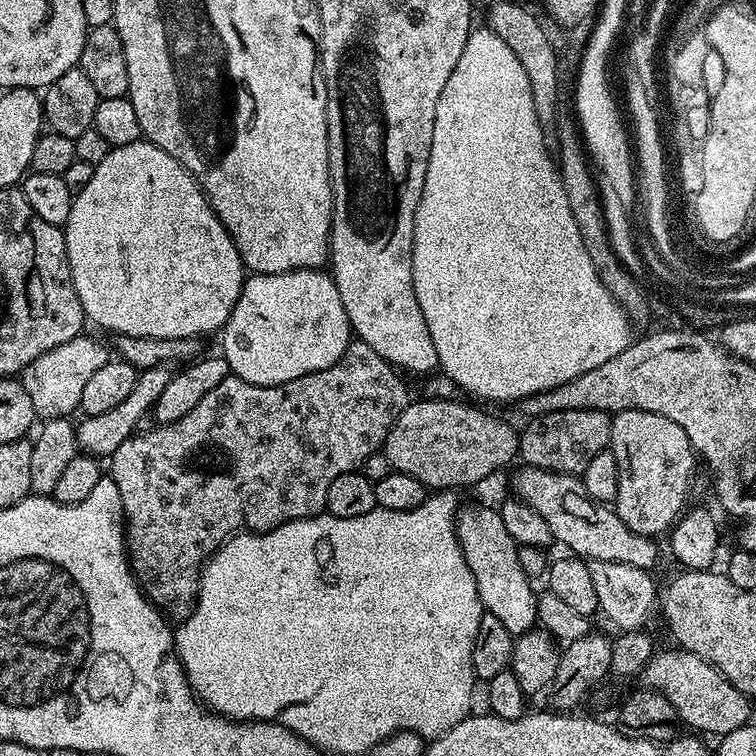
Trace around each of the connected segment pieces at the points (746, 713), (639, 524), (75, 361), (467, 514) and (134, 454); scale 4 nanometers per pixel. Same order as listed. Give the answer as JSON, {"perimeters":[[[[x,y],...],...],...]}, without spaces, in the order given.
{"perimeters":[[[[675,650],[676,652],[657,651],[642,671],[642,684],[653,692],[661,692],[678,710],[680,724],[689,724],[696,734],[709,732],[719,738],[738,730],[753,719],[753,701],[738,686],[734,686],[721,672],[714,670],[710,662],[698,658],[698,654]]],[[[626,410],[612,416],[612,438],[610,449],[617,462],[617,494],[614,509],[618,518],[634,534],[656,538],[659,532],[667,533],[678,517],[685,511],[684,499],[688,496],[688,483],[692,480],[692,471],[698,468],[698,457],[692,451],[690,438],[678,422],[662,418],[662,414],[650,414],[646,410]]],[[[81,334],[70,342],[62,342],[62,346],[54,346],[54,350],[46,350],[22,373],[22,383],[26,394],[30,394],[30,402],[34,406],[37,417],[41,421],[71,417],[82,402],[82,389],[93,374],[102,370],[110,359],[110,348],[89,334]]],[[[476,504],[466,509],[463,507],[456,515],[456,537],[462,546],[466,566],[470,566],[470,574],[474,574],[474,586],[478,586],[478,598],[485,613],[498,618],[498,622],[502,622],[502,626],[506,626],[506,630],[510,630],[513,637],[521,636],[524,632],[531,632],[537,627],[538,596],[535,591],[532,593],[533,581],[529,580],[528,575],[522,570],[522,562],[518,562],[518,545],[506,531],[506,525],[502,523],[499,511],[495,507],[479,508]]],[[[353,339],[348,345],[346,354],[334,366],[326,370],[318,370],[314,374],[306,374],[302,378],[294,378],[294,382],[286,382],[278,386],[258,386],[246,382],[242,378],[228,375],[186,418],[178,418],[178,422],[170,422],[155,426],[148,433],[133,434],[110,457],[110,475],[112,481],[118,486],[118,494],[122,494],[122,506],[126,521],[126,551],[132,565],[132,575],[140,586],[140,591],[147,596],[148,601],[159,608],[169,621],[179,622],[185,620],[196,606],[196,591],[200,588],[200,570],[204,567],[209,556],[224,543],[230,536],[246,532],[269,532],[279,524],[291,520],[305,520],[308,516],[319,516],[325,511],[326,490],[330,490],[330,482],[338,478],[338,474],[355,472],[363,469],[366,458],[370,454],[381,451],[384,446],[386,434],[390,434],[390,426],[402,414],[402,410],[410,402],[408,388],[403,384],[401,373],[387,364],[373,348],[366,346],[366,342]]]]}

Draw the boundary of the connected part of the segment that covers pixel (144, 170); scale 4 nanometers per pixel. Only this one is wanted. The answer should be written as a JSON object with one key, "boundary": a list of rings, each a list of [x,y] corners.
{"boundary":[[[143,138],[135,140],[133,144],[112,148],[106,154],[106,158],[102,158],[102,162],[94,165],[90,174],[90,182],[86,182],[86,186],[82,186],[82,190],[73,195],[72,205],[70,206],[70,218],[62,227],[64,230],[64,241],[66,242],[66,254],[70,262],[70,274],[74,282],[74,290],[82,302],[82,310],[85,317],[91,323],[93,320],[100,328],[104,328],[108,324],[108,295],[112,292],[111,286],[108,285],[108,252],[172,252],[169,254],[168,260],[128,260],[125,262],[124,305],[121,306],[120,312],[116,312],[112,316],[112,328],[116,336],[133,336],[134,338],[190,338],[194,340],[205,338],[204,336],[210,335],[211,332],[219,333],[223,329],[224,323],[230,318],[230,314],[234,310],[234,306],[244,289],[246,269],[242,258],[236,252],[236,247],[226,230],[226,226],[222,226],[218,214],[210,206],[208,197],[204,195],[204,191],[200,188],[200,183],[178,161],[170,158],[170,154],[166,154],[166,150],[162,150],[157,144],[149,144]]]}

